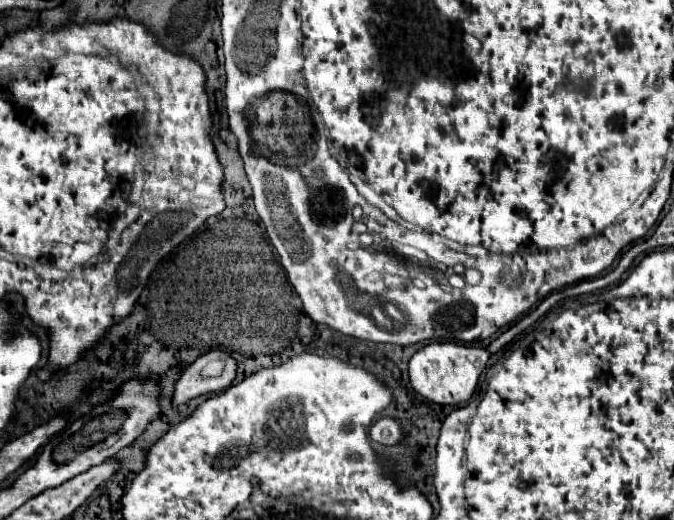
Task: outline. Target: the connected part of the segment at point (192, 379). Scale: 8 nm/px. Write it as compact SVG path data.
M212 349L198 357L178 379L174 389L174 403L186 403L206 393L218 393L232 385L238 363L224 349Z

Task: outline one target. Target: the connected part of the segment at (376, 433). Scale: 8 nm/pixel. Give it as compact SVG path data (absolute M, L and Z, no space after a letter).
M386 417L386 419L378 419L372 425L372 439L384 447L394 447L404 439L404 431L402 431L402 423L394 417Z

